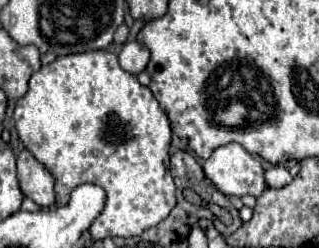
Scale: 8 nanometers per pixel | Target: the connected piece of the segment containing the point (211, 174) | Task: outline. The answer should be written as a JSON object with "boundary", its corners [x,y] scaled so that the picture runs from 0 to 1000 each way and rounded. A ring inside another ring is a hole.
{"boundary":[[[718,577],[668,609],[636,657],[636,690],[699,786],[812,794],[837,762],[818,649],[781,625],[749,577]]]}

